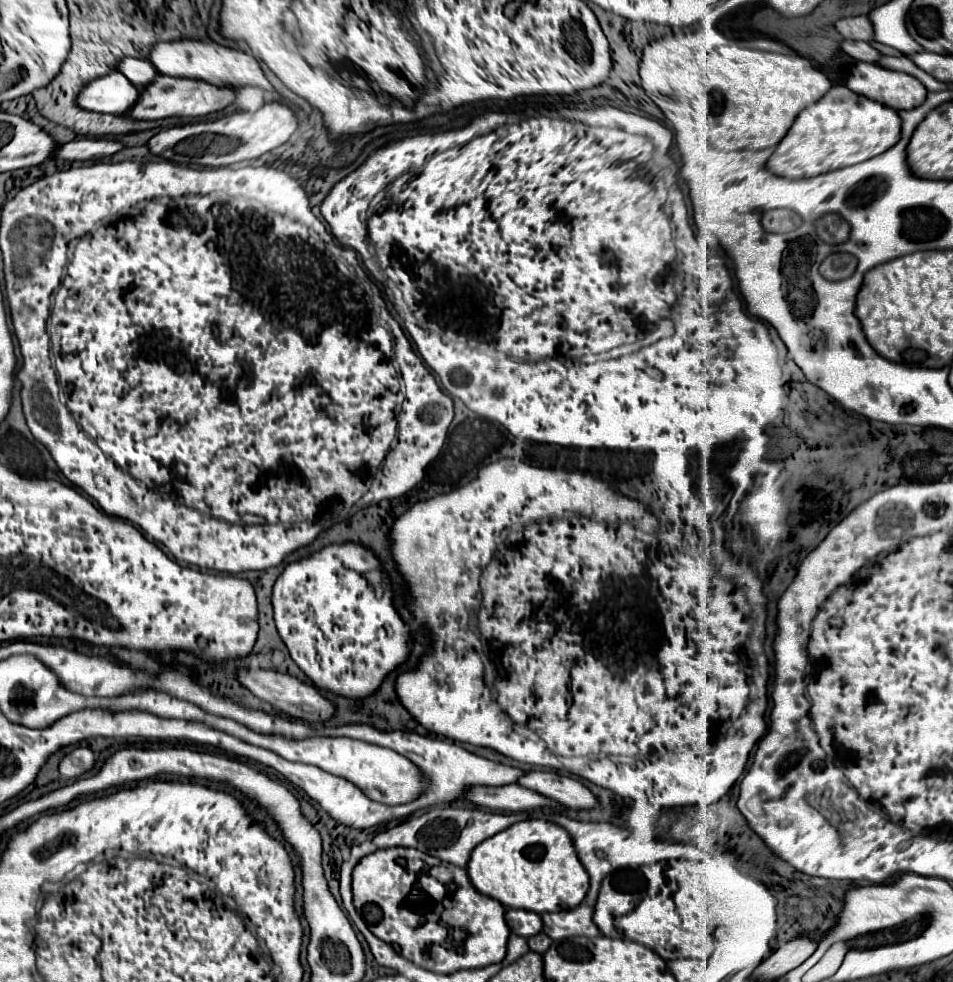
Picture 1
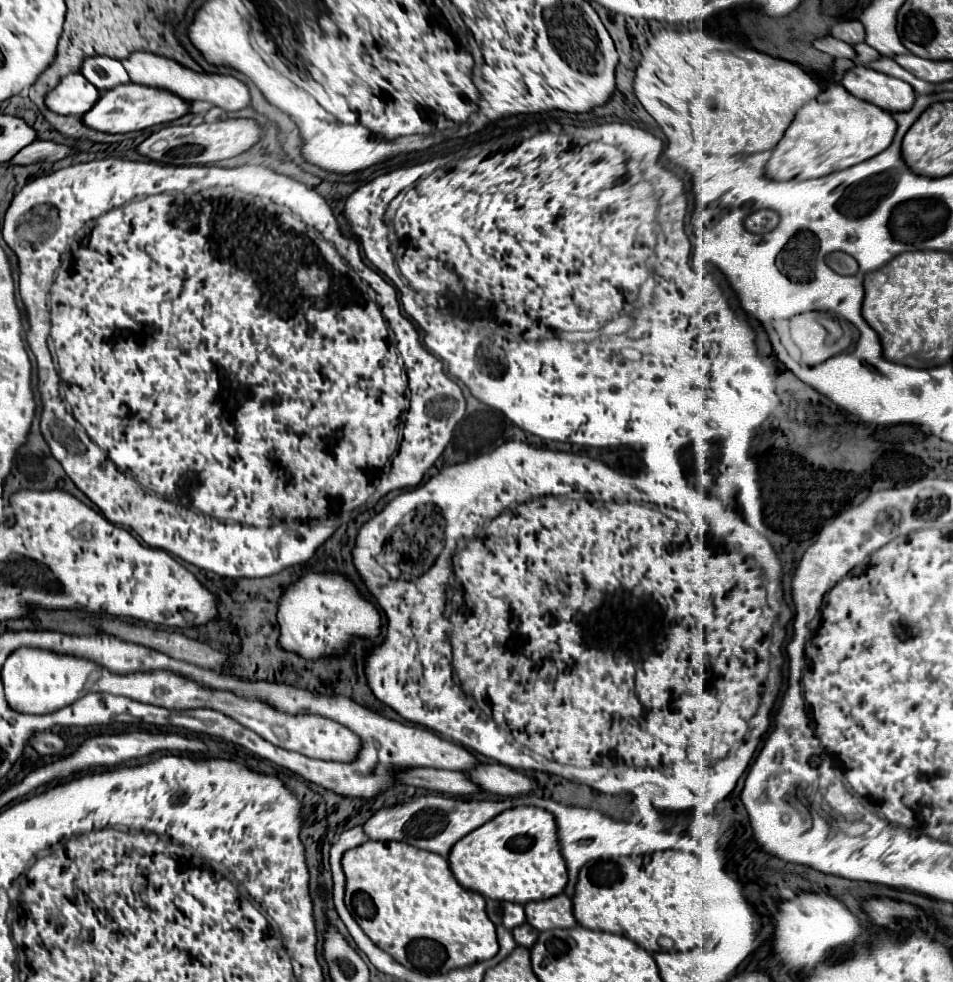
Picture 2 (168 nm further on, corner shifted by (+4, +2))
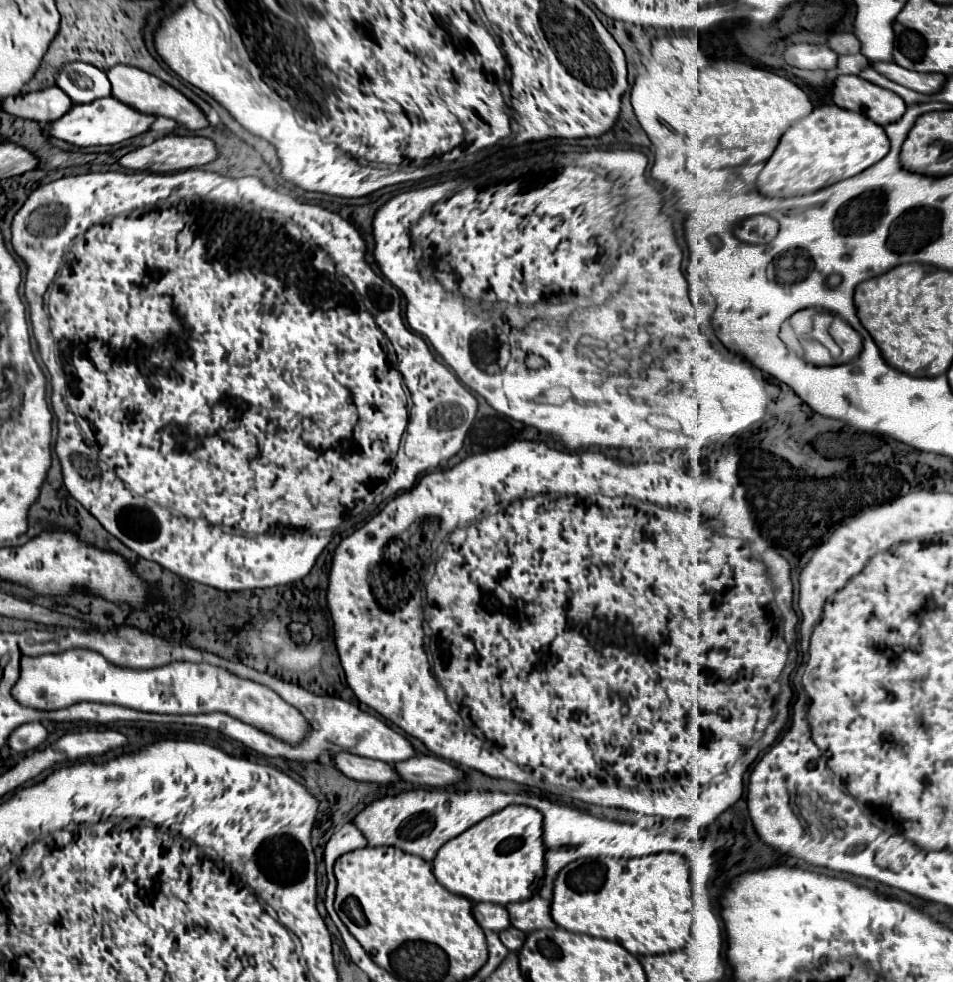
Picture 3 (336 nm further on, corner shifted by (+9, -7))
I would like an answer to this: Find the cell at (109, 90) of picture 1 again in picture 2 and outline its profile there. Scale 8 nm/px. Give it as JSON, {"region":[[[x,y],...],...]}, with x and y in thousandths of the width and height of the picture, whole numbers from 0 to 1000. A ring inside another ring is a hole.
{"region":[[[76,74],[69,76],[59,91],[55,91],[48,97],[48,107],[52,113],[61,117],[88,117],[92,115],[105,99],[105,91],[99,91],[86,74]]]}

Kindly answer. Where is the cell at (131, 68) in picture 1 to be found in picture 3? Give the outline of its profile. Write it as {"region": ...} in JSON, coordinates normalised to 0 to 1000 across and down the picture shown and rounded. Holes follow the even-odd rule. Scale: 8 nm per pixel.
{"region":[[[72,63],[68,65],[58,84],[79,106],[98,104],[102,100],[110,100],[116,96],[116,86],[108,71],[89,65],[89,63]]]}

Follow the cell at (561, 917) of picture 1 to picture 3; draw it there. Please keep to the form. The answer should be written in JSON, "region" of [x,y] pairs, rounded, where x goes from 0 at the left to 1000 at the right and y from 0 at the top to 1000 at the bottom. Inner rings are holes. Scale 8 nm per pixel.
{"region":[[[566,910],[551,919],[538,919],[532,923],[536,943],[545,945],[547,949],[559,949],[568,945],[584,945],[578,935],[578,919],[570,916]]]}

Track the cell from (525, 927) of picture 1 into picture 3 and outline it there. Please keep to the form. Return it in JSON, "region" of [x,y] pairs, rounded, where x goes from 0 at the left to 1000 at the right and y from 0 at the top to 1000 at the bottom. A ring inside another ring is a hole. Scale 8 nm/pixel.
{"region":[[[501,919],[496,921],[496,933],[501,937],[501,941],[509,947],[530,947],[534,945],[534,931],[530,927],[530,923],[522,923],[515,919]]]}

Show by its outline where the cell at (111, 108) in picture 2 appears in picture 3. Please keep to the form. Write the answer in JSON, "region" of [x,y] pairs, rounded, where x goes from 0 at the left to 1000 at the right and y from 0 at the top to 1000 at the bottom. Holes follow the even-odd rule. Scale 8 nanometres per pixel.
{"region":[[[106,100],[93,106],[77,106],[77,112],[72,112],[72,116],[64,118],[60,124],[54,124],[49,130],[49,138],[68,143],[77,149],[106,149],[106,147],[123,147],[129,145],[133,141],[140,141],[144,136],[150,136],[156,132],[158,124],[163,122],[163,118],[154,118],[154,116],[146,116],[144,112],[131,108],[129,104],[123,104],[121,100]]]}

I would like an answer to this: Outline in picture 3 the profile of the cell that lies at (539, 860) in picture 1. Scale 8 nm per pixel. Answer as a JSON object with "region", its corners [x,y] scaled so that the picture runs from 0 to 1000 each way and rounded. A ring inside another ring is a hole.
{"region":[[[532,821],[515,829],[511,835],[501,837],[480,853],[473,853],[463,862],[454,876],[454,890],[469,906],[488,912],[498,919],[534,921],[553,916],[570,894],[570,855],[568,855],[570,831],[555,821]]]}

